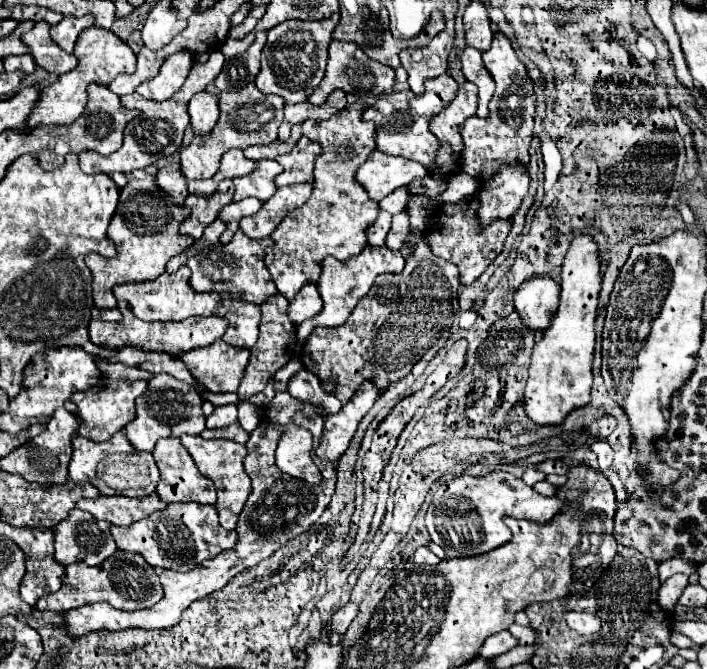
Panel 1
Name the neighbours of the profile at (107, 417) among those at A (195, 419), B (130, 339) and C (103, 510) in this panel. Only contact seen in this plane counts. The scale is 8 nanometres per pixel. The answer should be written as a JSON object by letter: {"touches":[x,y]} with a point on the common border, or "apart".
{"A":{"touches":[134,406]},"B":"apart","C":"apart"}

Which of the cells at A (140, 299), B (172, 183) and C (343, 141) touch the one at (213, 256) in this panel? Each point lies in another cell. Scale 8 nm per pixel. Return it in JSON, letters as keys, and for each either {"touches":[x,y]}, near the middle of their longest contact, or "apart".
{"A":{"touches":[204,292]},"B":"apart","C":{"touches":[266,265]}}

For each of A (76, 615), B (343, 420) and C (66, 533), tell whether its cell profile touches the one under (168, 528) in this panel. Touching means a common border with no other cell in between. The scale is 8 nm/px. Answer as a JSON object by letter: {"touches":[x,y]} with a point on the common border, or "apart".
{"A":{"touches":[204,559]},"B":"apart","C":{"touches":[113,537]}}

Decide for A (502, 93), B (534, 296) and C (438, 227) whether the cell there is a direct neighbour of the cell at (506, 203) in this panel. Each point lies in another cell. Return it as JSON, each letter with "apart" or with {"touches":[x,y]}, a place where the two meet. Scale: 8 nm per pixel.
{"A":{"touches":[503,169]},"B":"apart","C":{"touches":[481,218]}}

